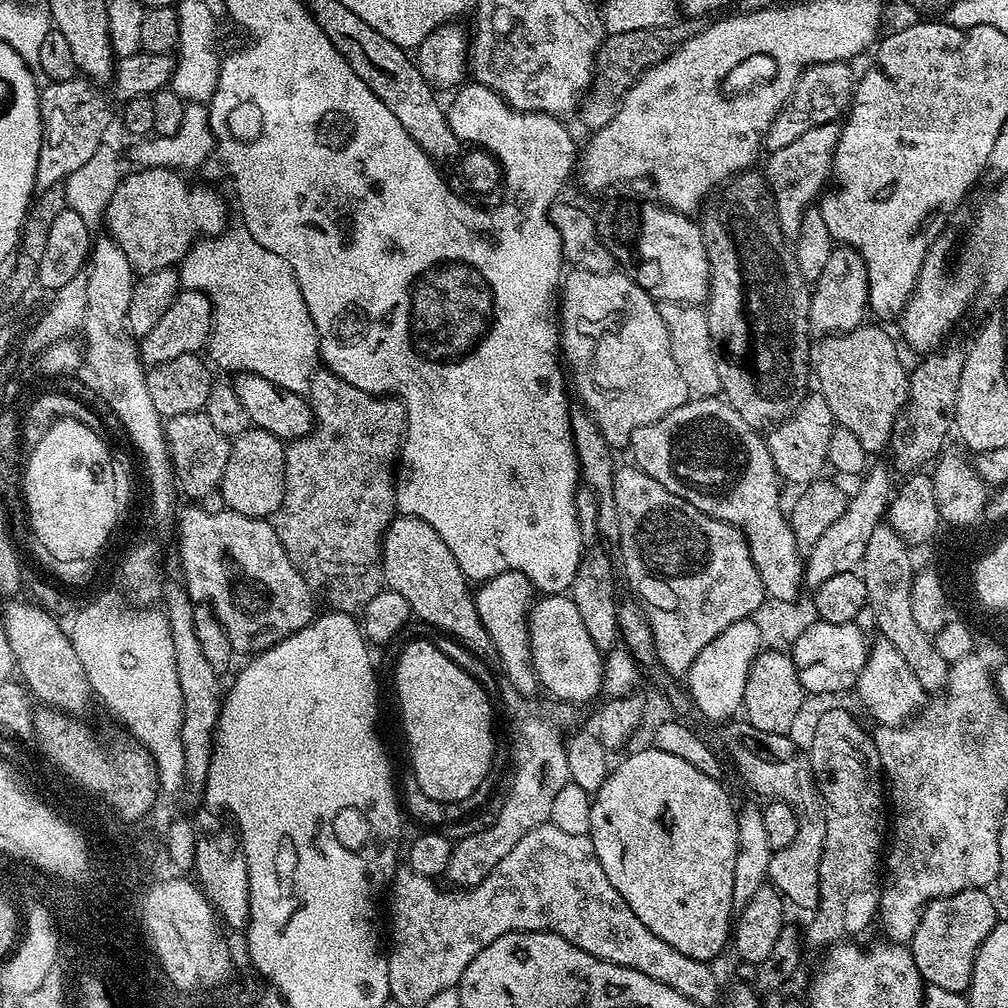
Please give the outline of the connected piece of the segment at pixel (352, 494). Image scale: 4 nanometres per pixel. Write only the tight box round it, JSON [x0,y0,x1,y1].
[274,370,404,614]

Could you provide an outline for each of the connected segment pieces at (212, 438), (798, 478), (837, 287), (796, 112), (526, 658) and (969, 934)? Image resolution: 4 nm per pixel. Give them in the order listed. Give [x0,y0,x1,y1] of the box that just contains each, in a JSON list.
[[164,411,232,502],[766,394,837,486],[808,247,868,334],[763,60,858,153],[474,572,537,692],[910,888,998,993]]

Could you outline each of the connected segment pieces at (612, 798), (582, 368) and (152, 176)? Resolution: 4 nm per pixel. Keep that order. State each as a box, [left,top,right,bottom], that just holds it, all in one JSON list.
[[588,746,738,962],[558,268,690,450],[103,168,224,273]]

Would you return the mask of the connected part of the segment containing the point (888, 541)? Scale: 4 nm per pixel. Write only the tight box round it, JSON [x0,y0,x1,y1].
[862,522,950,694]

